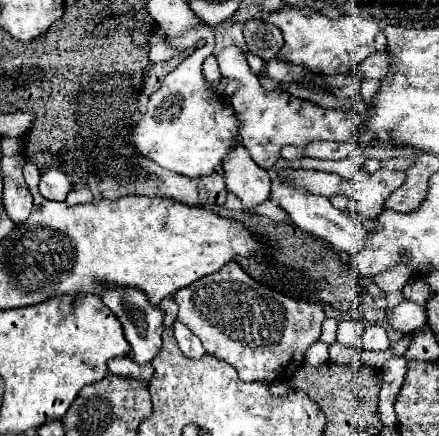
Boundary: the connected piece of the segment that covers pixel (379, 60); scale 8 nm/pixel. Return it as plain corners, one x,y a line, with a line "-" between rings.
376,51
372,57
368,57
362,65
354,67
352,73
358,73
360,79
368,79
368,77
374,77
374,79
382,79
386,73
388,73
388,55
386,51

